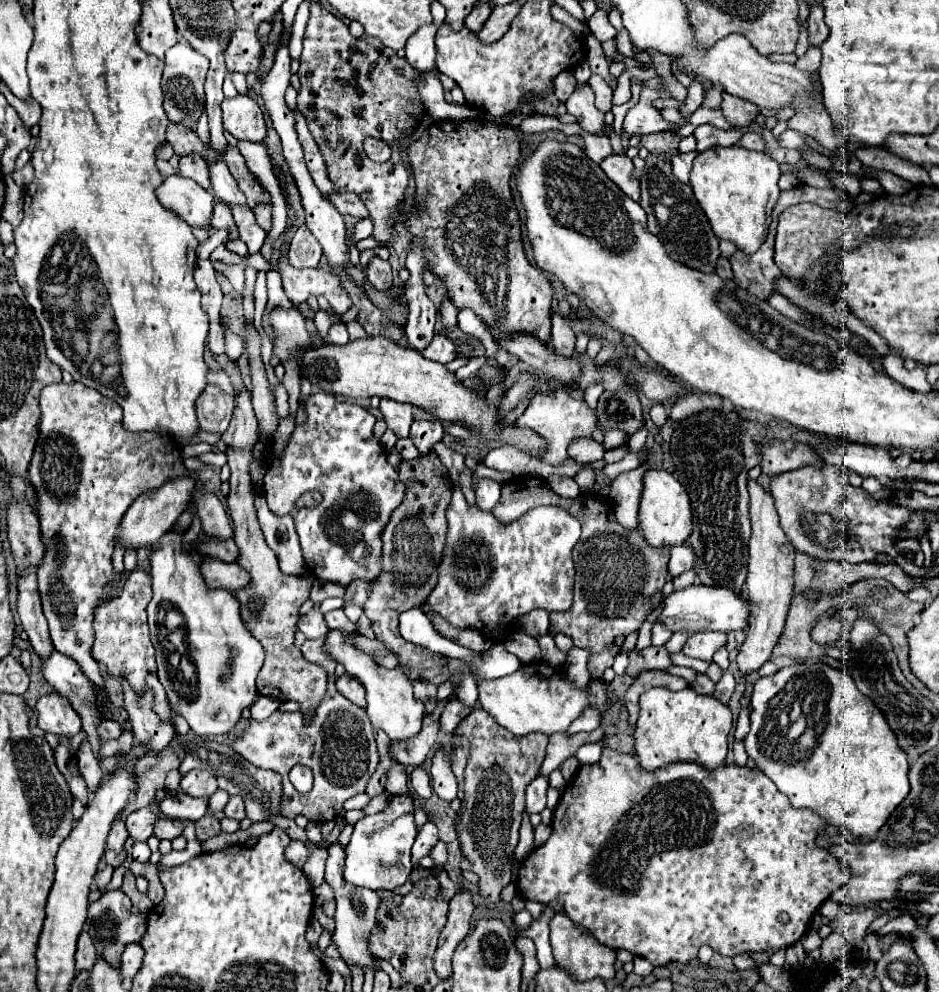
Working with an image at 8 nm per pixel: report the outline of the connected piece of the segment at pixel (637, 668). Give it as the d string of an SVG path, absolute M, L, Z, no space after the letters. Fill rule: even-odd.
M645 647L641 651L631 649L629 651L629 667L627 673L629 675L639 675L641 671L653 671L653 669L665 669L673 665L669 659L669 653L665 647Z

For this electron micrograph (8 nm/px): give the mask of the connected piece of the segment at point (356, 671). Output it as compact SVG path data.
M331 629L327 633L327 643L325 643L325 651L337 661L345 665L345 671L353 677L357 677L365 689L367 689L367 715L371 719L371 725L375 729L383 729L389 739L411 739L421 731L421 723L423 723L423 703L417 701L413 697L413 685L407 679L407 675L403 673L401 667L395 669L383 669L379 667L369 655L361 653L359 649L355 649L349 641L355 639L355 633L345 633L341 629Z

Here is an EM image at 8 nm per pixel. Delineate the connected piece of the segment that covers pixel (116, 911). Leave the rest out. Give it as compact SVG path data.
M117 889L107 891L101 899L89 903L89 917L85 923L85 931L91 935L97 953L113 967L121 969L121 953L129 943L139 943L147 929L147 915L131 915L131 901L129 897Z

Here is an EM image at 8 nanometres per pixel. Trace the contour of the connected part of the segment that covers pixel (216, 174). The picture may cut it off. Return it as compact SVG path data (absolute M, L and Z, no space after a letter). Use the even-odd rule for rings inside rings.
M215 161L209 165L209 177L211 177L211 187L217 199L233 205L233 203L243 203L245 205L245 195L239 191L237 181L227 169L225 161Z

